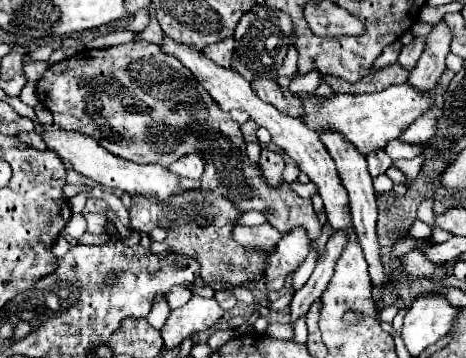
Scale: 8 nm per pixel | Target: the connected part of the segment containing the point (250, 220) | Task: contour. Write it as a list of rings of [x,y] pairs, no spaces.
[[[259,211],[245,212],[239,217],[239,220],[237,220],[238,225],[245,226],[259,226],[259,224],[263,224],[263,222],[267,222],[267,218],[265,218],[263,212]]]

